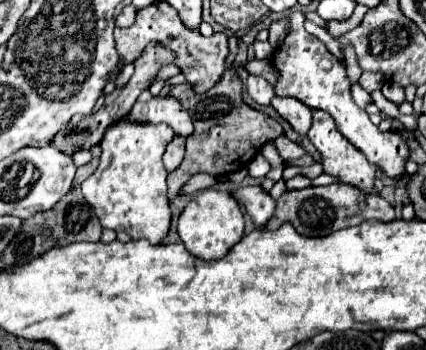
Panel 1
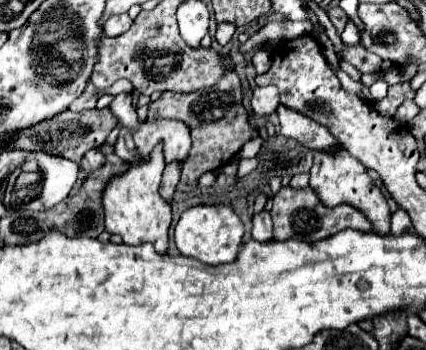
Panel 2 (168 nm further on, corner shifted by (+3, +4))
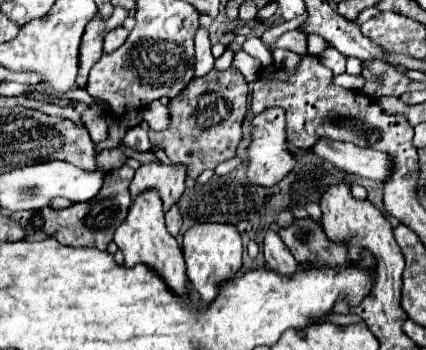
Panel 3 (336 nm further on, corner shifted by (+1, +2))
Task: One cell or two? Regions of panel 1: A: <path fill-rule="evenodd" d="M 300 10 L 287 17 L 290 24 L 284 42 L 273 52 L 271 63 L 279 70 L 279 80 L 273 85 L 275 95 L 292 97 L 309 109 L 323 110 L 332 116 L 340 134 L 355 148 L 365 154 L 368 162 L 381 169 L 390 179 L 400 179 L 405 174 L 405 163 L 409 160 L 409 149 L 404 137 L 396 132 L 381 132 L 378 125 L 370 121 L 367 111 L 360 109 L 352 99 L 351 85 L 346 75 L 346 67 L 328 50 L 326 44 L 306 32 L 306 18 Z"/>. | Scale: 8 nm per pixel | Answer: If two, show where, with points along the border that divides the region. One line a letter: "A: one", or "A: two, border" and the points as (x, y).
A: one

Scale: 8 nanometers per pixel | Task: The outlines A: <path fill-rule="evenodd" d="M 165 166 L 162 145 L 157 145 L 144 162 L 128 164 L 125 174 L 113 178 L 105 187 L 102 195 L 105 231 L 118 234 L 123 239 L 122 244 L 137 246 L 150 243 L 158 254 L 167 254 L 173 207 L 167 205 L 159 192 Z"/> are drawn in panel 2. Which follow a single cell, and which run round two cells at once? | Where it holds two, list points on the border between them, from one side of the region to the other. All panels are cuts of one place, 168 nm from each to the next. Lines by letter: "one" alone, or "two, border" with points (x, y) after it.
A: one

